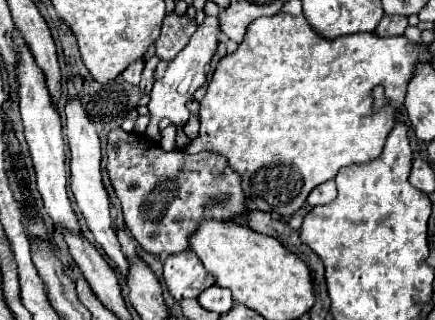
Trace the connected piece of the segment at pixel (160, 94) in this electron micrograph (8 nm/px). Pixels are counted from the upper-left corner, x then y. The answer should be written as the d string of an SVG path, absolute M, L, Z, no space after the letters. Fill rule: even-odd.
M206 16L204 22L198 26L198 30L194 32L194 38L190 38L188 46L168 64L168 70L164 74L162 80L154 82L154 88L152 88L152 94L150 94L150 102L148 102L148 110L150 110L150 124L148 124L148 130L144 132L146 138L150 140L156 140L160 142L160 128L158 128L158 122L162 118L168 118L172 126L176 128L182 128L188 118L190 118L190 112L186 110L186 100L192 98L192 94L206 84L206 78L208 78L208 68L210 68L210 60L212 56L216 54L218 50L218 34L220 34L220 26L218 26L218 18L214 16Z

